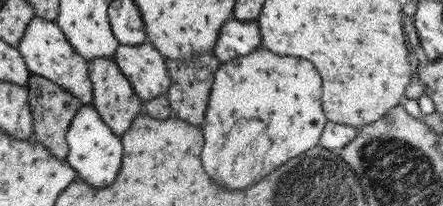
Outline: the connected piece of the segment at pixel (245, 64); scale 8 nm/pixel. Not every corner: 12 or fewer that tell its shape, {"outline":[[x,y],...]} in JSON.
{"outline":[[254,50],[214,72],[206,174],[246,188],[316,146],[320,76]]}

